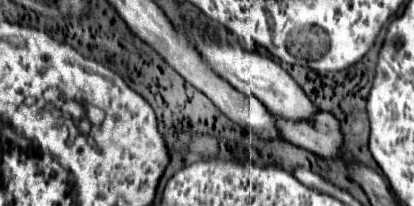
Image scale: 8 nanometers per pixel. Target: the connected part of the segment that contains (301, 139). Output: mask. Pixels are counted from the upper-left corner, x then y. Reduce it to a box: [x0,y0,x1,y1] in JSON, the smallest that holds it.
[273,113,343,157]

